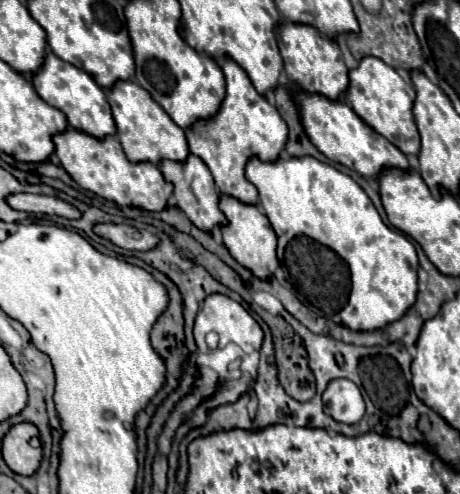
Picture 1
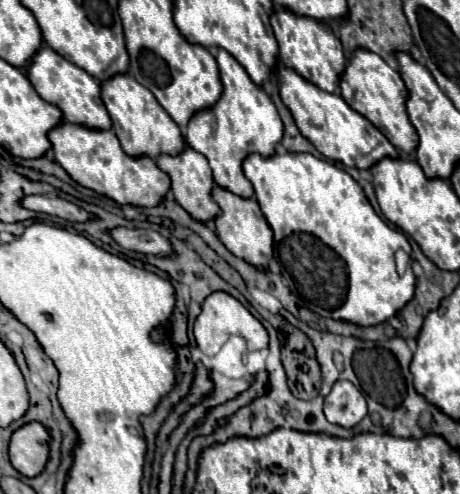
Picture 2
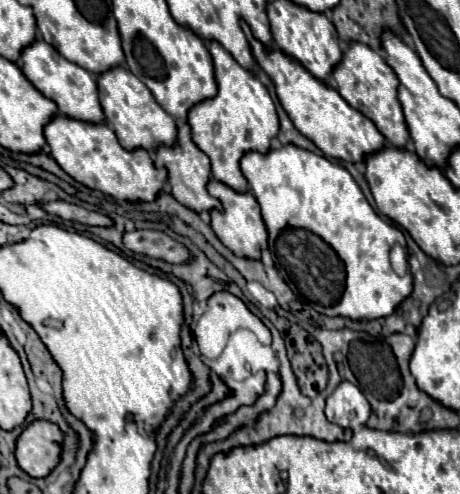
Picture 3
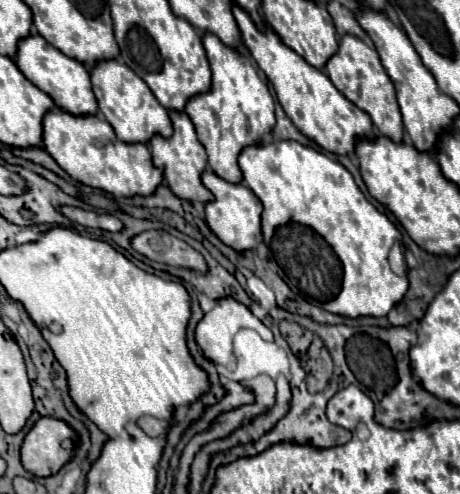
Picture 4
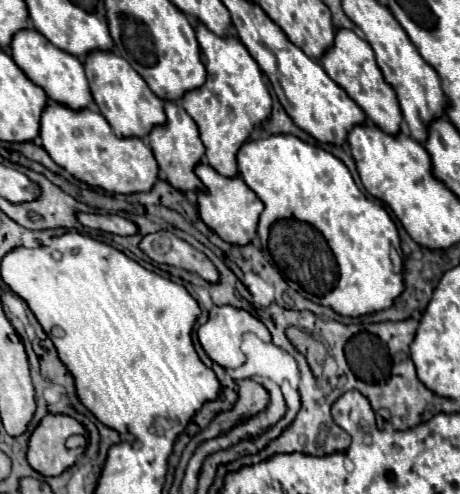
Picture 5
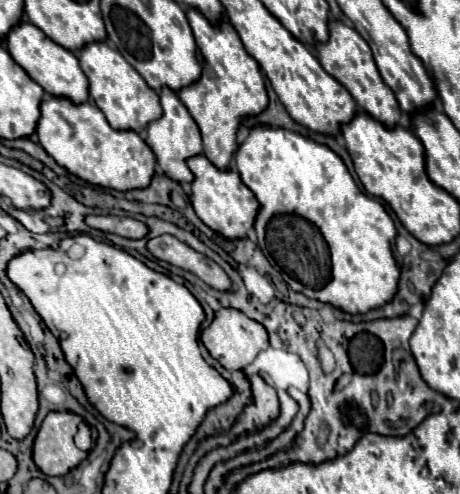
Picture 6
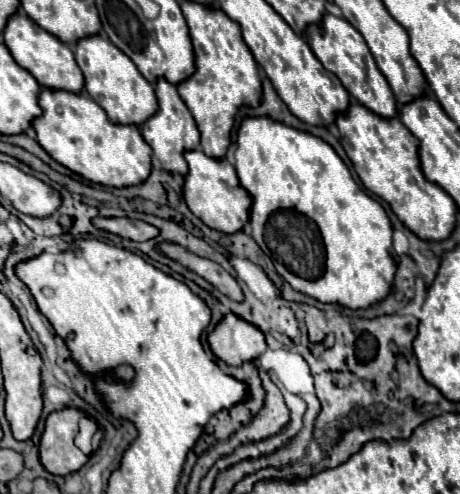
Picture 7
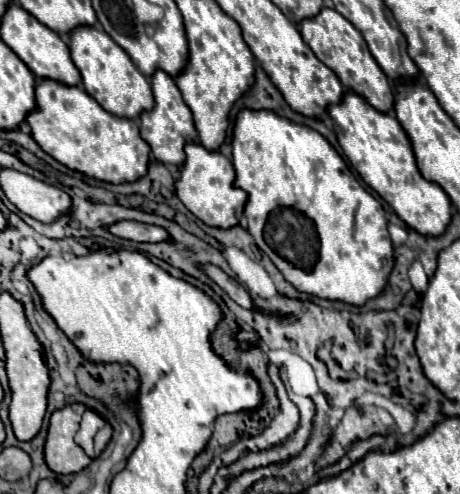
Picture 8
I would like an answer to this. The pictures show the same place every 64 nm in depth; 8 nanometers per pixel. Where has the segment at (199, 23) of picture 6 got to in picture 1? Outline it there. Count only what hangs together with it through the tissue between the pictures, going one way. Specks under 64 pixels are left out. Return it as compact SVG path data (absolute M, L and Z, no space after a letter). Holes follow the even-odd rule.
M224 58L220 64L226 76L226 98L212 120L196 122L186 130L188 146L190 152L210 168L220 194L232 196L244 204L258 204L258 192L244 178L244 168L252 156L260 156L260 160L278 160L288 142L288 126L278 110L256 92L250 78L236 62Z

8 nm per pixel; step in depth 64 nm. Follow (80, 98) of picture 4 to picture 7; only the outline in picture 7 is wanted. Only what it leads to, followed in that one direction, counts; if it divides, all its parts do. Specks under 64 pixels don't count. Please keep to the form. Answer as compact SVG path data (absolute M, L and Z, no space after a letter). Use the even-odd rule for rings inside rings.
M20 12L10 16L8 26L4 30L4 44L8 46L14 60L22 68L26 68L38 80L38 84L42 88L60 88L60 90L68 90L68 92L82 92L84 76L72 56L72 48L66 46L64 42L60 42L56 36L42 30L28 16L24 16Z

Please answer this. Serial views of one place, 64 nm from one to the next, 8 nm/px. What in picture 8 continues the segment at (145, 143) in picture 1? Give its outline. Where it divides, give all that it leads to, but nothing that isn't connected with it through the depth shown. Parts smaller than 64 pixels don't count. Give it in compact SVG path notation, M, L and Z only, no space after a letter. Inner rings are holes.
M78 26L70 32L70 52L76 68L82 74L84 90L98 104L104 104L108 112L134 120L140 116L140 112L152 108L152 86L148 84L148 78L104 30L100 30L98 26Z

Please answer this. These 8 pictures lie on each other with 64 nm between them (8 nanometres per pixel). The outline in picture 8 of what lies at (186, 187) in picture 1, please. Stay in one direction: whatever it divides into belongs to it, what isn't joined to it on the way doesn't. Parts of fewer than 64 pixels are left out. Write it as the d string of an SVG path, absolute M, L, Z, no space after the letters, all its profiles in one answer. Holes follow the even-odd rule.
M158 70L152 76L152 90L154 90L156 106L150 112L144 112L140 116L140 134L144 136L148 146L152 148L152 154L154 154L156 160L160 160L162 164L182 166L184 158L186 158L184 156L186 142L194 142L198 138L196 128L194 128L194 120L192 120L192 112L184 104L178 86L174 84L174 80L166 72Z

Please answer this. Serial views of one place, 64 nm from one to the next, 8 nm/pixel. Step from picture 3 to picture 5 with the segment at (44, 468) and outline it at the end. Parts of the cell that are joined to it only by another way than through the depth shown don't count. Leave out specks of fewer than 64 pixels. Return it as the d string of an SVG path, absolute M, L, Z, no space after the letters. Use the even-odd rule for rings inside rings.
M48 414L34 428L26 460L40 476L60 476L70 468L82 450L68 450L66 440L72 434L82 434L84 428L74 418L64 414Z

